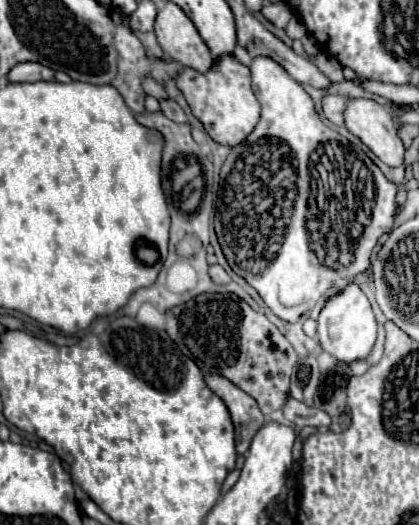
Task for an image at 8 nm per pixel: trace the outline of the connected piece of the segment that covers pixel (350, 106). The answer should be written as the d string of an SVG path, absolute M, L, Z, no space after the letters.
M347 98L345 126L355 134L377 158L389 166L403 164L403 142L397 136L387 106L369 98Z

